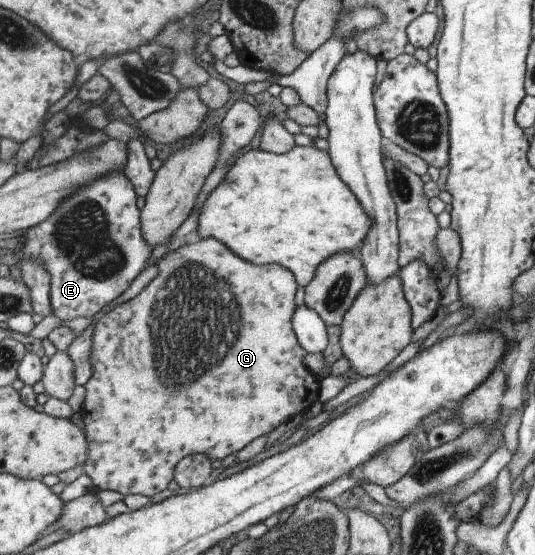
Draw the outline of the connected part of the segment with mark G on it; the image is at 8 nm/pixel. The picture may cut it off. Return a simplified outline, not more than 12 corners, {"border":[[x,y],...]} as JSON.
{"border":[[213,238],[95,322],[94,491],[307,416],[297,283]]}

